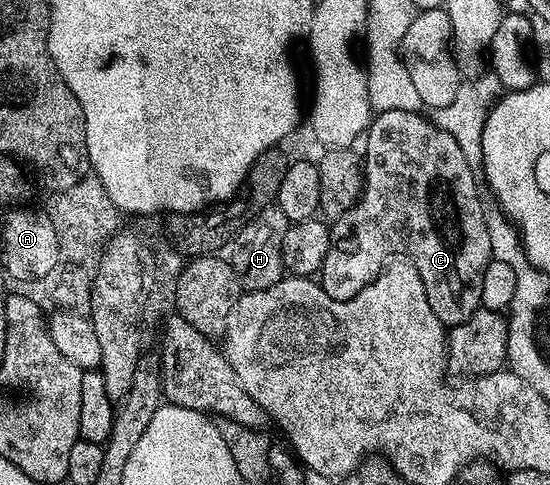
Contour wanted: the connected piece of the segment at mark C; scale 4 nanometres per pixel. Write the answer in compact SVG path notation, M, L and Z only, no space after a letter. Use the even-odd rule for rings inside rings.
M420 111L379 112L369 123L363 143L364 192L349 211L331 224L330 245L318 272L320 287L338 301L354 298L384 270L386 260L393 254L392 247L397 247L400 250L397 252L403 253L418 269L418 277L422 277L422 285L426 285L430 309L434 309L449 328L457 327L480 310L483 274L493 260L488 215L480 204L480 191L476 188L477 172L466 161L466 153L462 153L458 141Z

